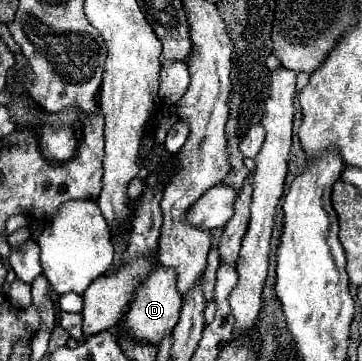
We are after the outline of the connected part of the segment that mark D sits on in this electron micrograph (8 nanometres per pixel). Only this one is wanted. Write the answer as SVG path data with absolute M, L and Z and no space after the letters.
M157 264L153 268L153 272L139 284L135 298L131 302L131 308L125 316L125 332L131 332L137 340L151 340L151 344L157 344L159 338L167 336L167 332L171 332L175 328L175 324L179 322L179 312L181 312L181 302L183 296L177 290L177 276L175 276L175 268L165 268L161 264Z

